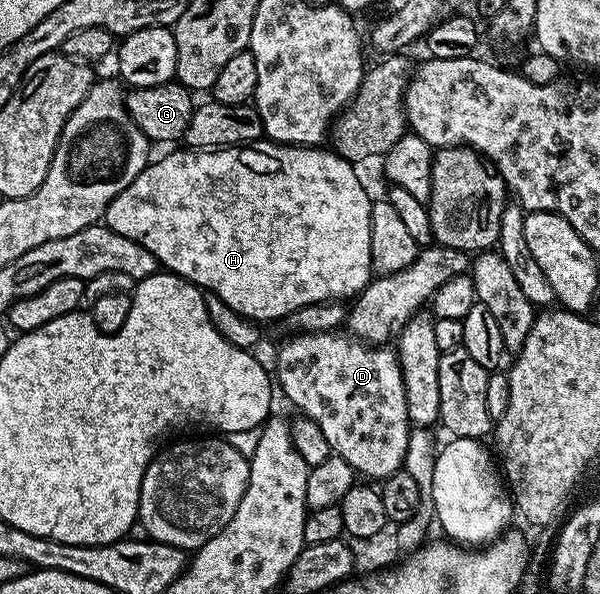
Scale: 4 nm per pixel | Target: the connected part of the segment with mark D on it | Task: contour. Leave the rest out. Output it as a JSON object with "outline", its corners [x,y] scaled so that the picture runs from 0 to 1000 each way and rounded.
{"outline":[[[500,559],[480,564],[477,571],[455,618],[463,652],[465,646],[472,652],[488,685],[500,687],[507,702],[533,719],[553,763],[575,771],[592,796],[618,811],[637,811],[667,793],[673,786],[688,715],[678,704],[675,643],[663,598],[650,584],[607,579],[583,562]]]}

